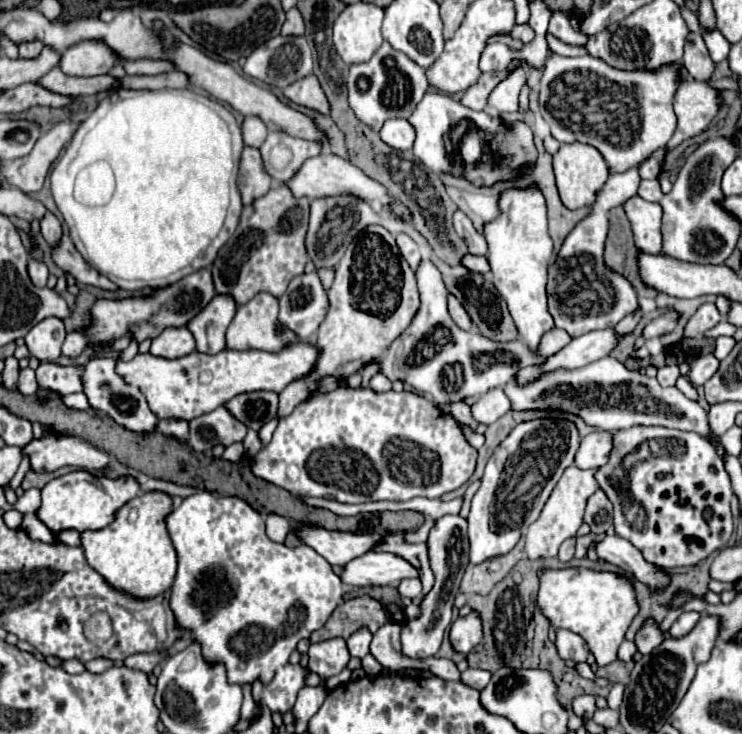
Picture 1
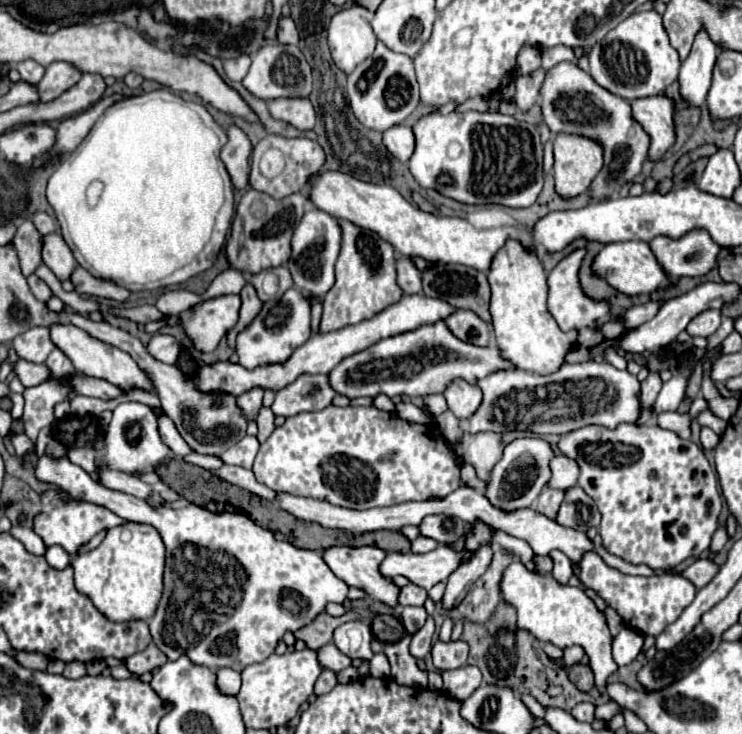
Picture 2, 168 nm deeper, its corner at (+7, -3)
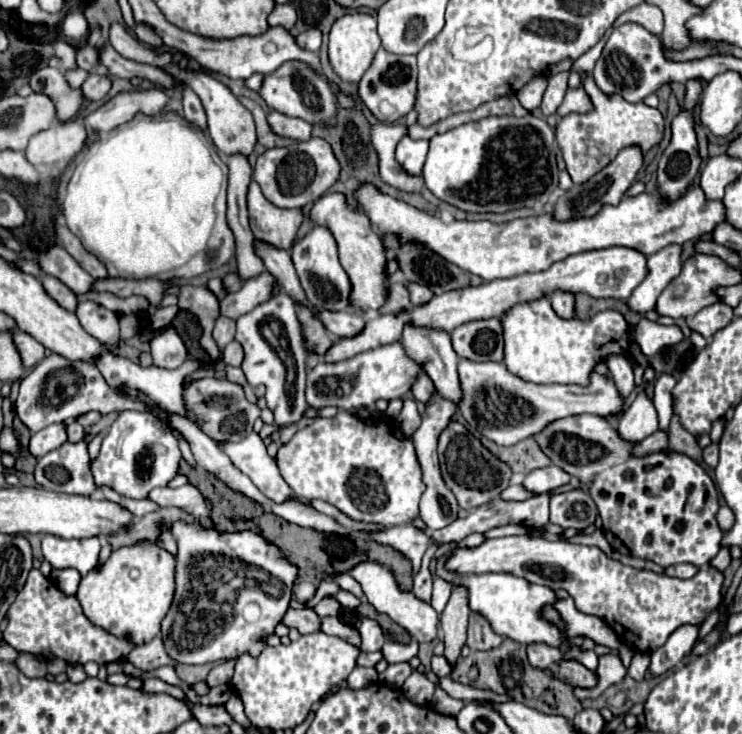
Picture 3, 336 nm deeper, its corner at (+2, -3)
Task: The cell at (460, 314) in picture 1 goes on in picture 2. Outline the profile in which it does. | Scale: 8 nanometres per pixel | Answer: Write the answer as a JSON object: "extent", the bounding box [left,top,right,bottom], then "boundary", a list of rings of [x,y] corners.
{"extent":[445,309,489,347],"boundary":[[[465,309],[455,311],[451,317],[445,319],[445,325],[461,341],[467,341],[479,347],[489,345],[489,323],[471,311],[465,311]]]}

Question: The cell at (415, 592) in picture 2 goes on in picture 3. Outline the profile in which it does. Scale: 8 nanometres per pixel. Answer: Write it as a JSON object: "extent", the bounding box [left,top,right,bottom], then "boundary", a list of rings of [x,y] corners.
{"extent":[412,567,432,603],"boundary":[[[422,567],[418,575],[414,575],[414,587],[412,587],[412,593],[430,603],[430,597],[432,597],[432,577],[430,577],[430,569],[428,567]]]}

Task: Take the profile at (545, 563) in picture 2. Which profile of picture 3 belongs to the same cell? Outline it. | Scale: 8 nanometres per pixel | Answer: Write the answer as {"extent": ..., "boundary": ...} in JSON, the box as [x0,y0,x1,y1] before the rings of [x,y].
{"extent":[446,535,722,653],"boundary":[[[526,535],[486,539],[478,547],[456,547],[456,549],[448,551],[446,571],[458,573],[458,575],[480,575],[480,573],[490,573],[490,571],[512,573],[512,575],[524,577],[532,583],[548,585],[554,591],[566,589],[582,613],[590,613],[590,615],[604,619],[618,633],[618,637],[624,645],[628,645],[634,651],[642,651],[642,653],[656,651],[660,645],[664,645],[664,641],[670,637],[670,633],[674,629],[678,629],[680,625],[702,623],[708,617],[708,613],[722,599],[722,573],[710,565],[704,565],[692,579],[684,581],[678,577],[658,575],[654,571],[640,571],[634,567],[626,567],[620,561],[610,559],[598,547],[574,545],[574,543],[564,543],[564,541],[530,539]]]}

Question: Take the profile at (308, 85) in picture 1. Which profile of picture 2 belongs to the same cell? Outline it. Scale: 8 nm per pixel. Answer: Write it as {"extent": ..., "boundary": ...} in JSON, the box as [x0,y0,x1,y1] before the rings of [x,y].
{"extent":[267,99,315,131],"boundary":[[[275,99],[267,107],[273,119],[285,121],[299,131],[309,131],[315,125],[315,111],[309,99]]]}

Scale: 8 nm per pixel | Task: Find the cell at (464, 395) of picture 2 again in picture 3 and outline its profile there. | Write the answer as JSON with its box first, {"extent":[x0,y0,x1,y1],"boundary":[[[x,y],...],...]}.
{"extent":[400,329,462,405],"boundary":[[[404,329],[404,337],[400,341],[416,361],[424,363],[424,371],[434,381],[438,393],[460,405],[462,389],[456,369],[458,355],[452,349],[450,335],[436,329]]]}

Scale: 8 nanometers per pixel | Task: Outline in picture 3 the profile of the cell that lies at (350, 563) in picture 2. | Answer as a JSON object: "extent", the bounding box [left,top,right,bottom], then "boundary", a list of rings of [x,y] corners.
{"extent":[348,561,438,641],"boundary":[[[362,561],[362,563],[354,565],[348,573],[360,583],[366,601],[370,605],[374,605],[376,611],[390,615],[392,621],[396,621],[400,627],[404,627],[418,641],[432,641],[436,637],[436,633],[438,633],[436,631],[438,613],[428,603],[416,599],[410,591],[402,591],[396,577],[394,577],[394,573],[388,567],[384,567],[384,565],[376,563],[376,561]]]}

